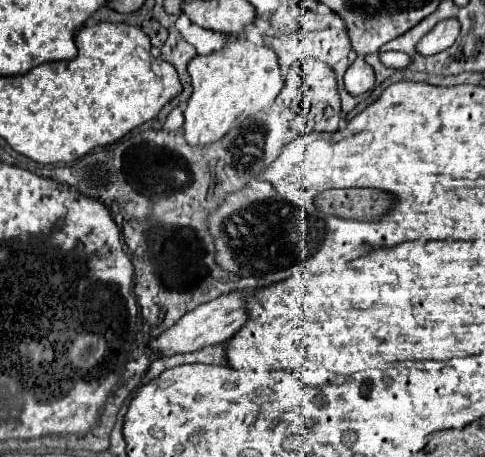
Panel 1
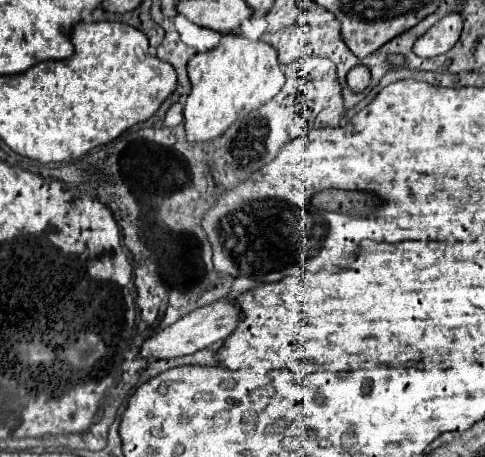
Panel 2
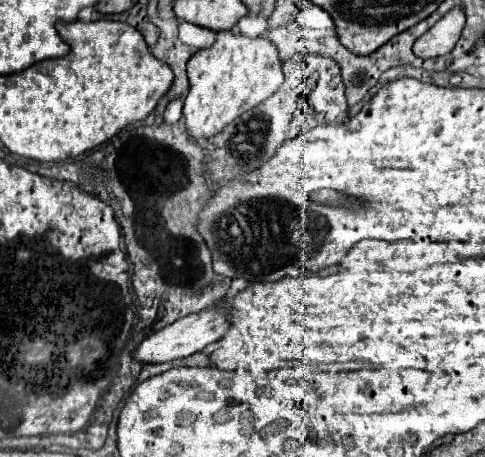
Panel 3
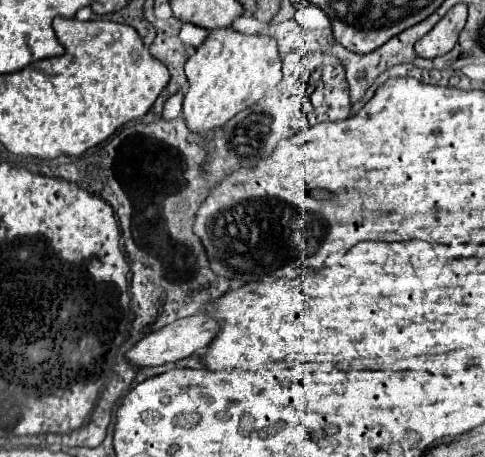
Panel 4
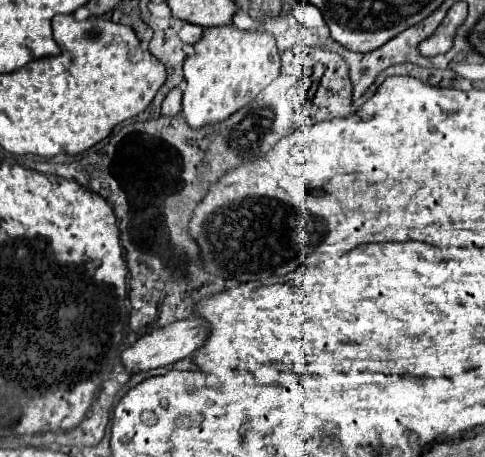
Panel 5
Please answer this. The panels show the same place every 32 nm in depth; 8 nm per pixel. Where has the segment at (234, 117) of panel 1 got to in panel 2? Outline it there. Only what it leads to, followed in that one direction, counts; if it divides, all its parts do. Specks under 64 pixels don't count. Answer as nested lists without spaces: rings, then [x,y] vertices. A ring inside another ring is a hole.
[[[226,34],[222,36],[218,48],[206,54],[196,54],[188,62],[188,76],[192,82],[192,92],[184,108],[184,128],[188,142],[208,142],[218,138],[228,130],[228,126],[234,124],[236,118],[244,118],[248,116],[248,112],[254,112],[256,108],[268,104],[268,100],[272,100],[272,96],[276,96],[276,92],[280,92],[280,88],[284,86],[284,74],[280,70],[276,50],[266,42],[252,42],[240,34]]]

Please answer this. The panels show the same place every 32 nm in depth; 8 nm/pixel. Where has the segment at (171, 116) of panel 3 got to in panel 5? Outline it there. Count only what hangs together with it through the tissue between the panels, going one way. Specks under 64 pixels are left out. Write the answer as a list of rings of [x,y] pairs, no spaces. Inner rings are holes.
[[[174,88],[162,102],[162,116],[178,116],[182,110],[182,90]]]

